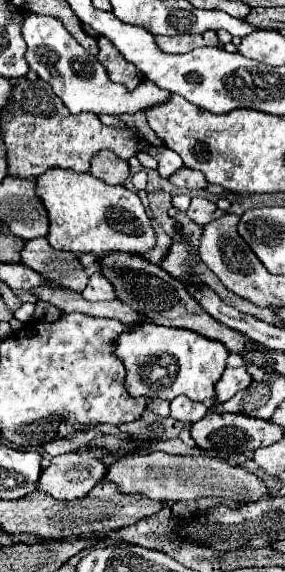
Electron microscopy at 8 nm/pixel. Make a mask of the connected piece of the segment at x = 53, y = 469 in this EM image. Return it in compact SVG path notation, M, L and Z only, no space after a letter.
M90 451L58 455L40 473L40 489L54 499L72 501L84 497L102 477L106 465Z

